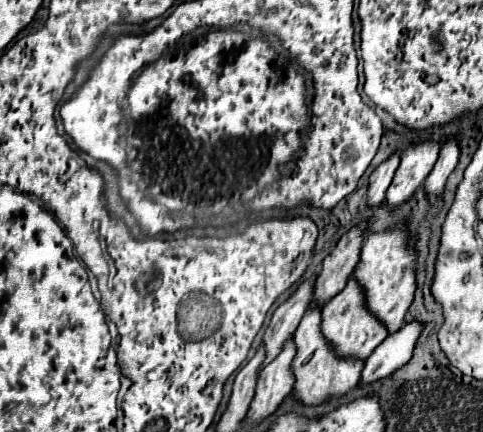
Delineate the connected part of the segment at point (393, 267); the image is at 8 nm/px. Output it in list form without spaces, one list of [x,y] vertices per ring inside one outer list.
[[[395,228],[393,232],[371,234],[361,248],[361,256],[353,270],[353,278],[367,298],[367,310],[381,324],[385,324],[387,334],[397,332],[403,326],[403,316],[411,306],[415,292],[415,252],[407,248],[407,236],[403,228]]]

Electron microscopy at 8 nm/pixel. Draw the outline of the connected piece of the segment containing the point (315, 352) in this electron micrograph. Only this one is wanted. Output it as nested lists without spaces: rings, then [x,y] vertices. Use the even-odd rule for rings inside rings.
[[[309,310],[305,312],[299,328],[295,330],[295,346],[297,346],[297,358],[293,358],[293,398],[299,400],[305,406],[319,406],[323,402],[329,402],[331,398],[341,398],[345,396],[351,388],[357,386],[357,380],[363,370],[361,360],[353,358],[339,358],[327,344],[327,340],[321,336],[321,310]]]

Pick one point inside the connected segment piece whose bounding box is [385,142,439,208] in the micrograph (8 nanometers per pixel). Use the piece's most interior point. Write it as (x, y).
(417, 161)

